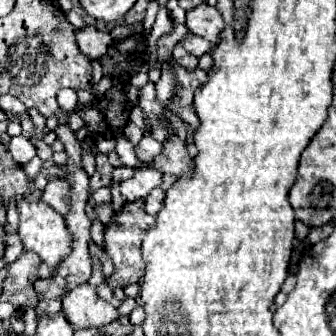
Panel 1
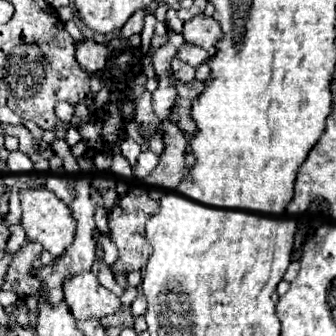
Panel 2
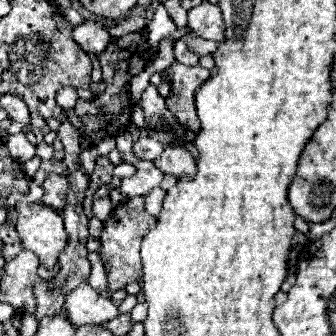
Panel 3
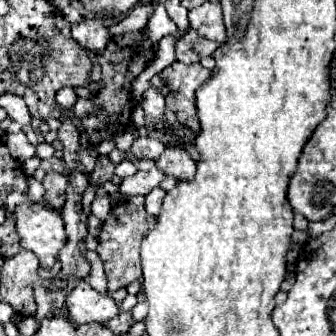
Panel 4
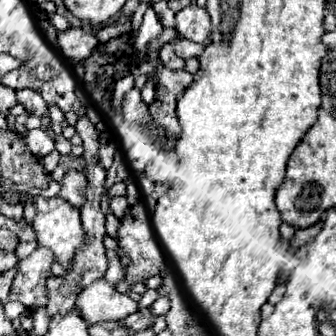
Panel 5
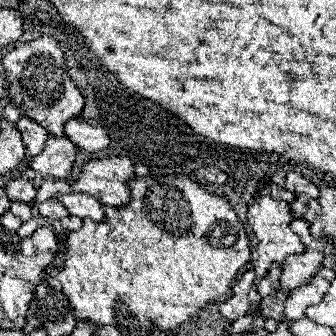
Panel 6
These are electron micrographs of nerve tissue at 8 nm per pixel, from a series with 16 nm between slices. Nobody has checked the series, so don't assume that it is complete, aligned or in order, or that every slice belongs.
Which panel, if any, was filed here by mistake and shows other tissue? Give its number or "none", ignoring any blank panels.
6

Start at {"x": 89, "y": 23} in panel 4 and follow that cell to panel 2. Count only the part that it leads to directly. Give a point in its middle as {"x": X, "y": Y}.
{"x": 92, "y": 56}

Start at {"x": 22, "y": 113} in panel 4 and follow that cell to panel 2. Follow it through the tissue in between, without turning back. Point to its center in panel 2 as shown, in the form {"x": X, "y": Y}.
{"x": 3, "y": 114}

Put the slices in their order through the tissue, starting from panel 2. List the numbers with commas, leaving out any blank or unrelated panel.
2, 1, 5, 3, 4

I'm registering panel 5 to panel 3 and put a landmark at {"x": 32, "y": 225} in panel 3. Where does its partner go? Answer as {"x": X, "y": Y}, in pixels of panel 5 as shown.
{"x": 48, "y": 220}

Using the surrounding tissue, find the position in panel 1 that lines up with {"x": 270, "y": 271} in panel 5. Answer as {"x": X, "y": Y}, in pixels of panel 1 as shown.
{"x": 280, "y": 262}

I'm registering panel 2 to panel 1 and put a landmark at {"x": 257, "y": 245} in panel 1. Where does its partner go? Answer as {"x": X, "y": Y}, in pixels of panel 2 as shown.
{"x": 260, "y": 231}

